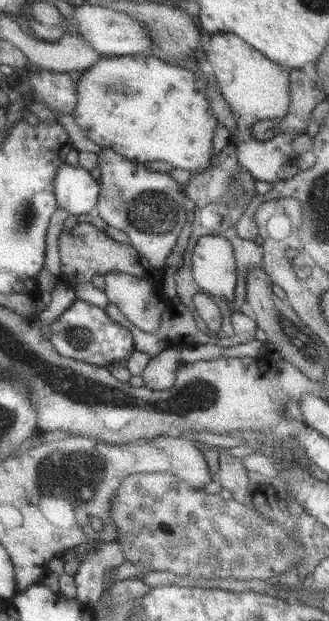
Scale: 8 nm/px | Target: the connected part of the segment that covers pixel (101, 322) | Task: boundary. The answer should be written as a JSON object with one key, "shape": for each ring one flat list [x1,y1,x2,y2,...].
{"shape":[[76,299,61,316,51,322,50,329,50,343,61,356,98,367,117,364,118,360,130,356,134,350,133,336,127,328,113,322,104,309,83,300]]}

